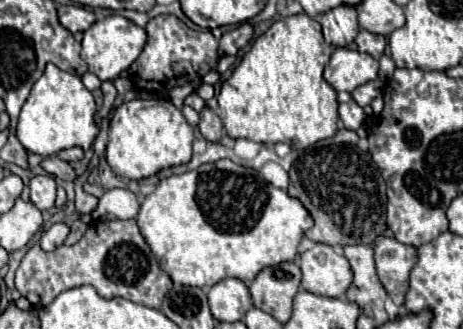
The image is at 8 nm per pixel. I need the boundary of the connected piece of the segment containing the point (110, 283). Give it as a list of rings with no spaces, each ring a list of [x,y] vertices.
[[[136,219],[94,221],[76,245],[60,245],[52,253],[42,251],[36,243],[24,255],[16,271],[16,289],[36,307],[46,307],[62,291],[82,285],[92,285],[104,299],[124,297],[138,305],[158,309],[164,295],[172,289],[172,279],[160,269],[158,259],[136,225]]]

